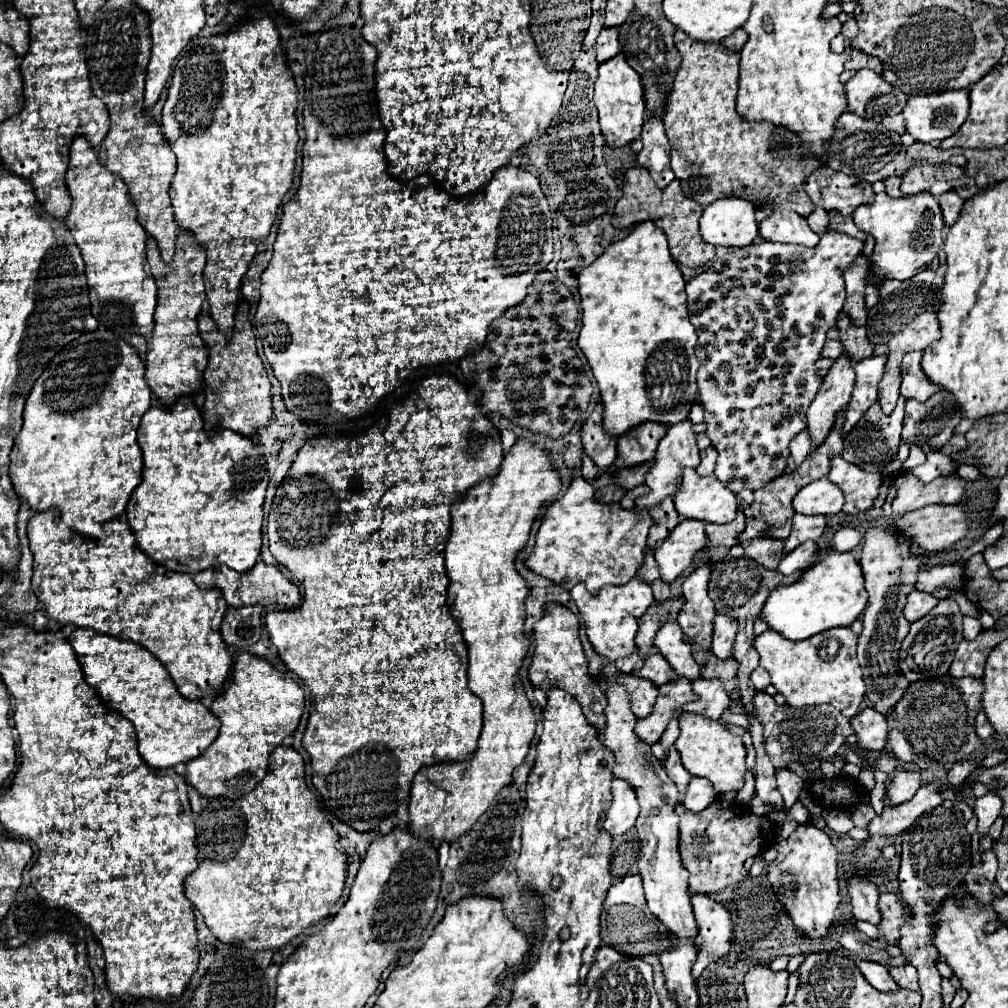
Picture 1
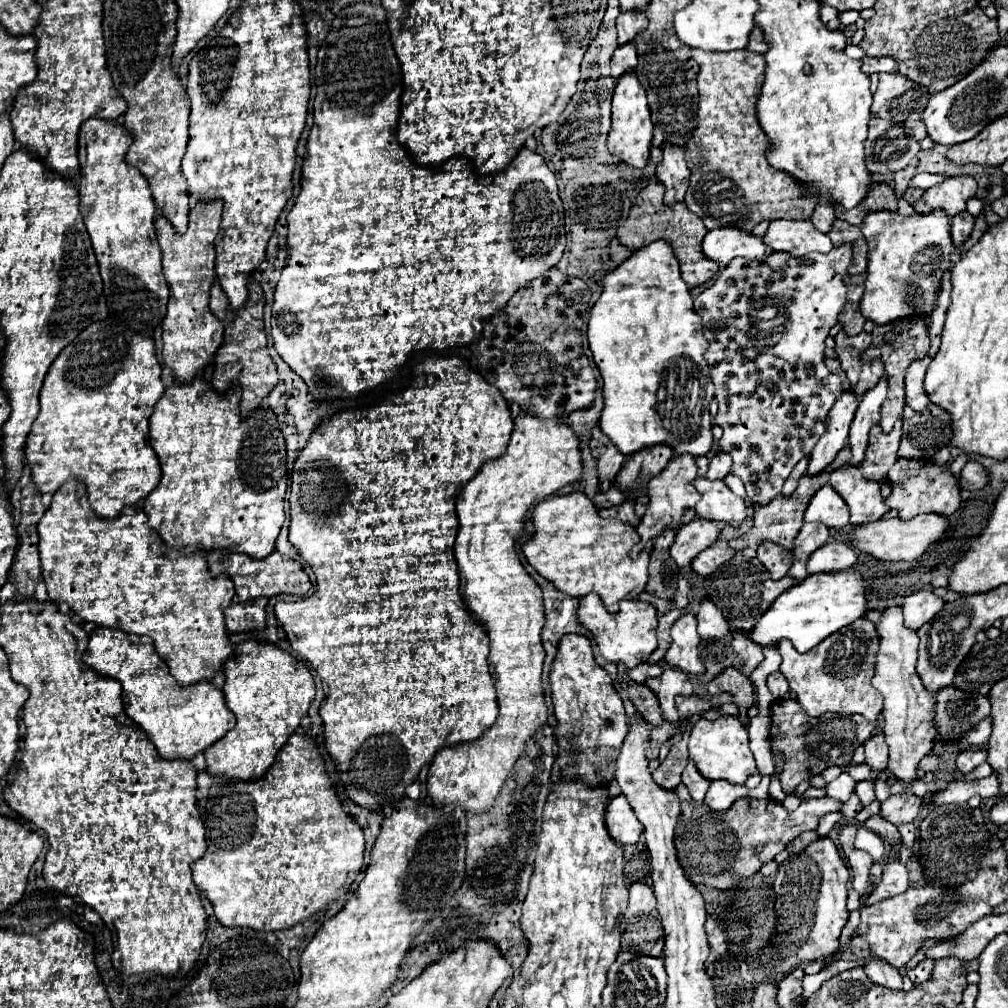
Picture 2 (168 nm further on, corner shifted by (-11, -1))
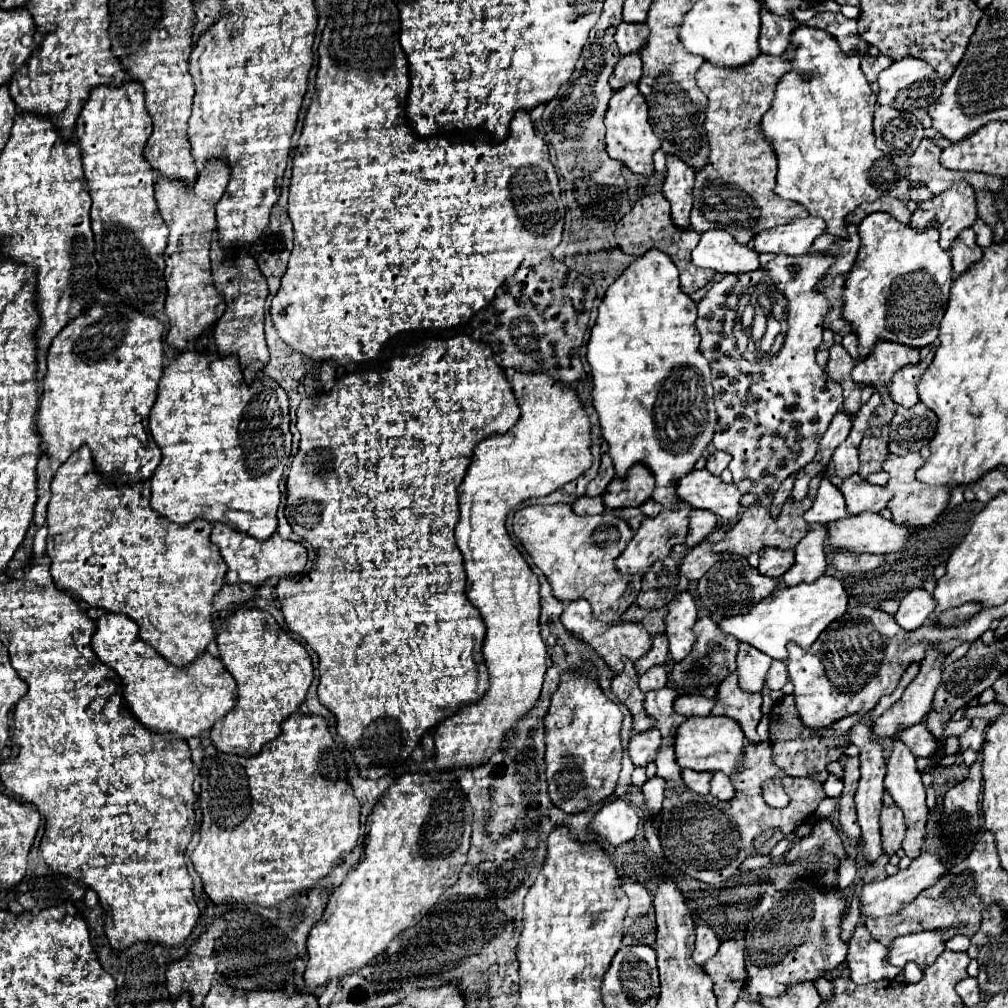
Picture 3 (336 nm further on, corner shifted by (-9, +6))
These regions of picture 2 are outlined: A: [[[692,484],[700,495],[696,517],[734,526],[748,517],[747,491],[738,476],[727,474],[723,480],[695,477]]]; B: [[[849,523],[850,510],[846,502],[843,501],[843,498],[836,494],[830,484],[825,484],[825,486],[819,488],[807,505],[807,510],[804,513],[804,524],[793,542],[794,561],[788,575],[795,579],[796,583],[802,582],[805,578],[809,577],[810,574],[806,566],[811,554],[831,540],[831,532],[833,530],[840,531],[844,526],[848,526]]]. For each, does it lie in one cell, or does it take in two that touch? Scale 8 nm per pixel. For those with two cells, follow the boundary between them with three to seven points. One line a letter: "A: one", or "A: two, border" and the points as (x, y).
A: two, border (723, 479), (724, 483), (735, 494), (744, 499)
B: two, border (804, 523), (821, 522), (831, 531)

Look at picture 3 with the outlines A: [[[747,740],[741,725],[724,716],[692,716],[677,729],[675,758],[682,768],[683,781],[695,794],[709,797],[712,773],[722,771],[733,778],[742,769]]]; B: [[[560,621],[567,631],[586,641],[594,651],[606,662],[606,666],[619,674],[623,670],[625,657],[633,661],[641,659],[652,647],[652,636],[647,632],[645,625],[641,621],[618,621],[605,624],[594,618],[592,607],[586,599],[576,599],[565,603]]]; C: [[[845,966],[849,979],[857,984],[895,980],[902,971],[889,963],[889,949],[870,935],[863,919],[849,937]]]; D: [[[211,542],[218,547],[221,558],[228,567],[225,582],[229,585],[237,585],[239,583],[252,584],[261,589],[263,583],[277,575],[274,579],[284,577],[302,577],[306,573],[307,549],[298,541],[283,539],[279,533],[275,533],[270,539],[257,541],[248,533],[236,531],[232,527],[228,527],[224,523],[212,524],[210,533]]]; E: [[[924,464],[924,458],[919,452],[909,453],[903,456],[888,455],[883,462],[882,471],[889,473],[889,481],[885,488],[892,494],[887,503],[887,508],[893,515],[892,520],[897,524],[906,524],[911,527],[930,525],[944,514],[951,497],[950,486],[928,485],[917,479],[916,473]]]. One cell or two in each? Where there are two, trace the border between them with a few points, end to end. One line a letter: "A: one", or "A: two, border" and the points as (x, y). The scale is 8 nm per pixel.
A: two, border (682, 768), (687, 767), (692, 770), (707, 771), (711, 774)
B: one
C: one
D: one
E: one

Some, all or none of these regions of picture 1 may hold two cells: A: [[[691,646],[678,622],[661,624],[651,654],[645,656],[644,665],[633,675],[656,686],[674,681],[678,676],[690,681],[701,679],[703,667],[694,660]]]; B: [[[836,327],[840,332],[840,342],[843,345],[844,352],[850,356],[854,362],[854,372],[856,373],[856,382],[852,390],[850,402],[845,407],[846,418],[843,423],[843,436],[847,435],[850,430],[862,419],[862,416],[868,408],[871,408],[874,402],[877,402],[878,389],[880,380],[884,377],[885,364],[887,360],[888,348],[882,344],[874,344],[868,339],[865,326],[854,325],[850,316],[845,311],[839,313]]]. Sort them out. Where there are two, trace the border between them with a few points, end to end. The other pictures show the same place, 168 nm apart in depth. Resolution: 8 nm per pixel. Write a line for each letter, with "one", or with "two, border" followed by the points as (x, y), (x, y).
A: two, border (653, 649), (656, 649), (669, 666), (679, 675)
B: two, border (886, 355), (872, 354), (854, 363)

